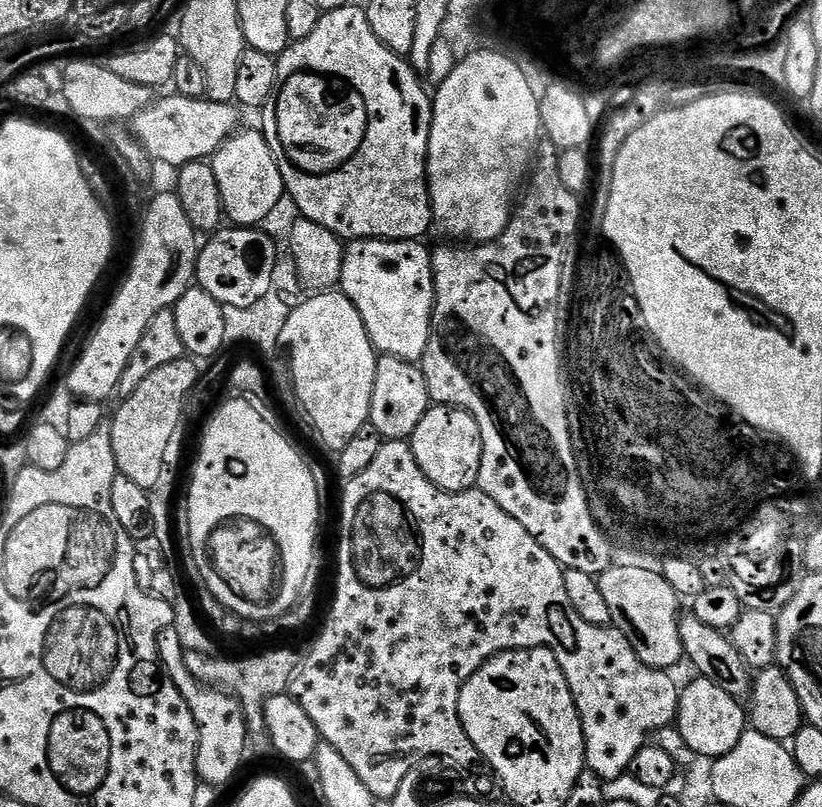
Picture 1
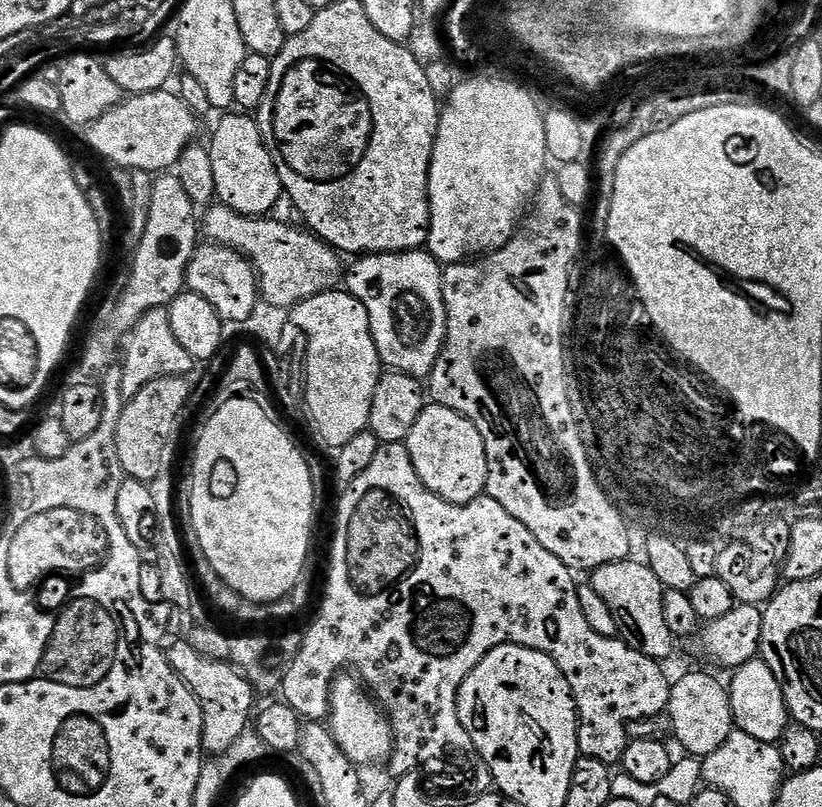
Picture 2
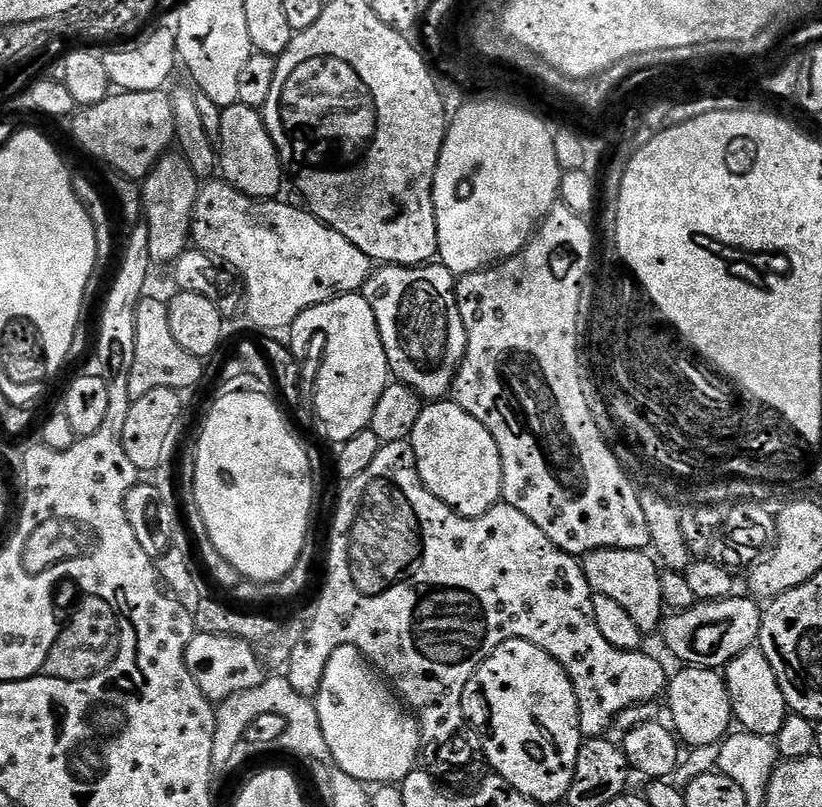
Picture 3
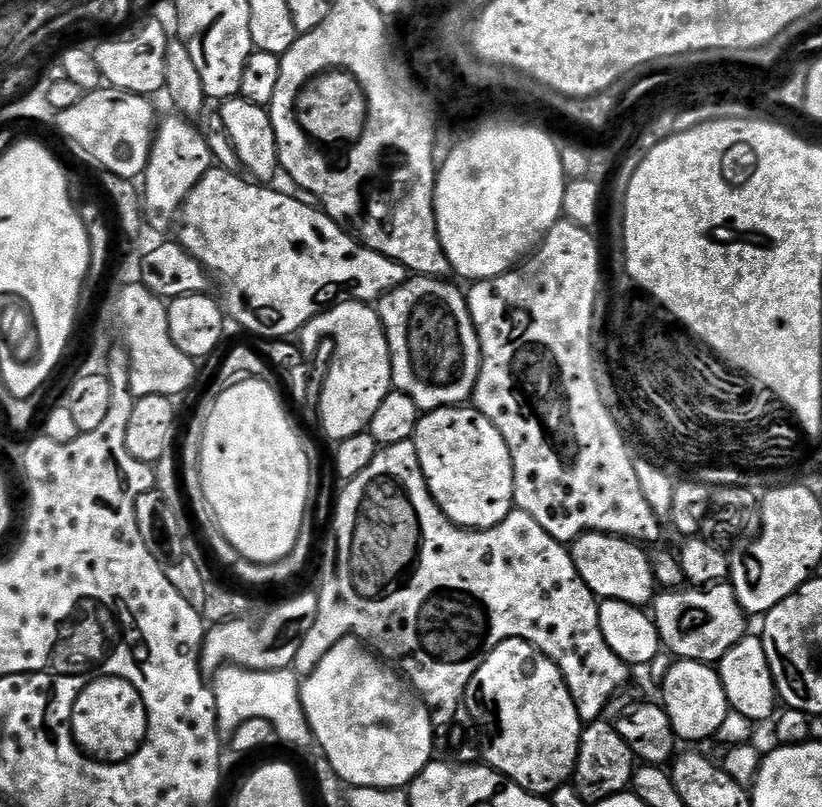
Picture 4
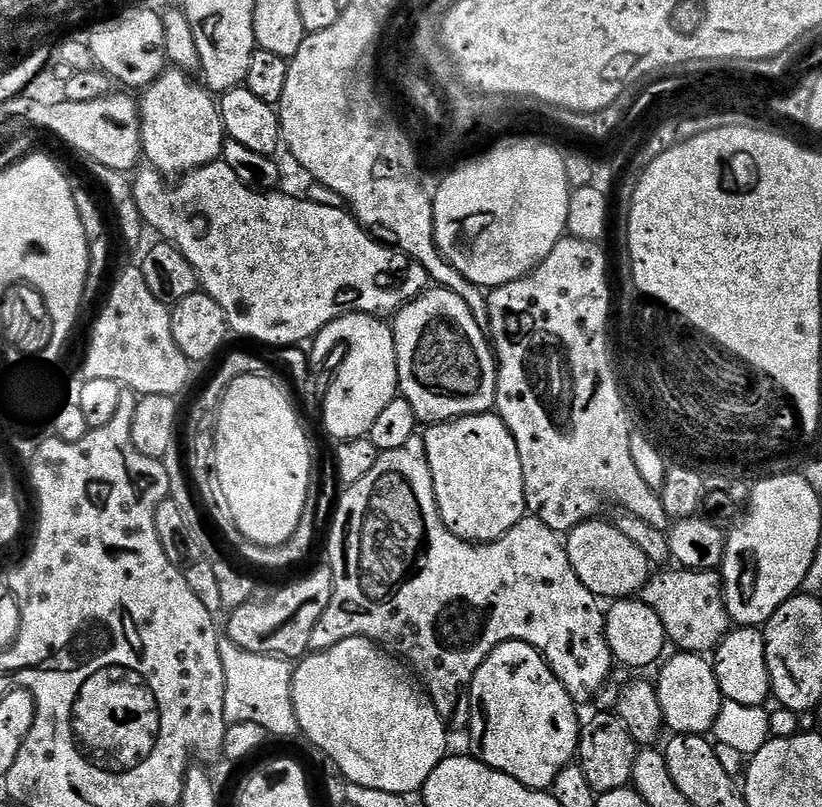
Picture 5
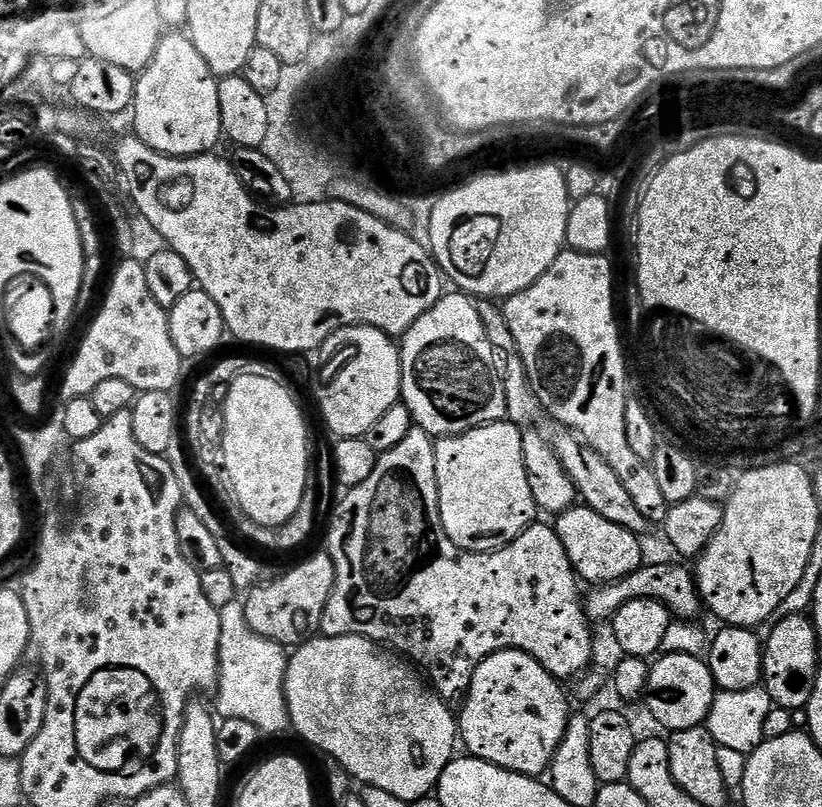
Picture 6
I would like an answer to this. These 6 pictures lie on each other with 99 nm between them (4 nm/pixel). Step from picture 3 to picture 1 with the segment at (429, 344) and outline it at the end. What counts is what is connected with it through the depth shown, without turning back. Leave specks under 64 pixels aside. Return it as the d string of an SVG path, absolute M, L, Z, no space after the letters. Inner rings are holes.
M353 240L344 249L344 261L342 262L342 274L340 275L339 291L345 292L354 302L358 314L362 314L362 322L368 331L368 337L377 353L413 362L423 361L424 351L430 342L432 333L432 311L436 305L436 291L434 290L434 278L432 277L432 252L423 248L420 240Z

